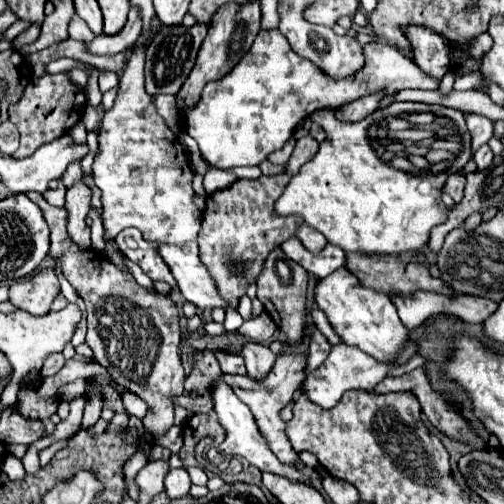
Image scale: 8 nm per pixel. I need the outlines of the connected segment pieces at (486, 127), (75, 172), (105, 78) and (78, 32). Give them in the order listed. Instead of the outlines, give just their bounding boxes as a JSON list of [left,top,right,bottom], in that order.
[[466,113,494,149],[63,163,82,188],[98,71,119,93],[68,15,94,41]]

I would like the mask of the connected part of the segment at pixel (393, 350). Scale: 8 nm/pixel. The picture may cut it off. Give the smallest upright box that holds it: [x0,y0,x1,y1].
[314,267,410,363]

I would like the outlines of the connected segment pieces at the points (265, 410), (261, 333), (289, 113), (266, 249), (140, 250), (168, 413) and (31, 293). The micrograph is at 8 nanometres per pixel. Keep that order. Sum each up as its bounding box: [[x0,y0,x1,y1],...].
[[224,353,308,463],[238,313,276,343],[184,31,440,169],[198,135,318,307],[116,229,176,287],[25,192,184,437],[10,269,60,315]]

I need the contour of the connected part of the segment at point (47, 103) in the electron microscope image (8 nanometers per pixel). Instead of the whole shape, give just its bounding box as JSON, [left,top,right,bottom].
[10,73,86,157]

